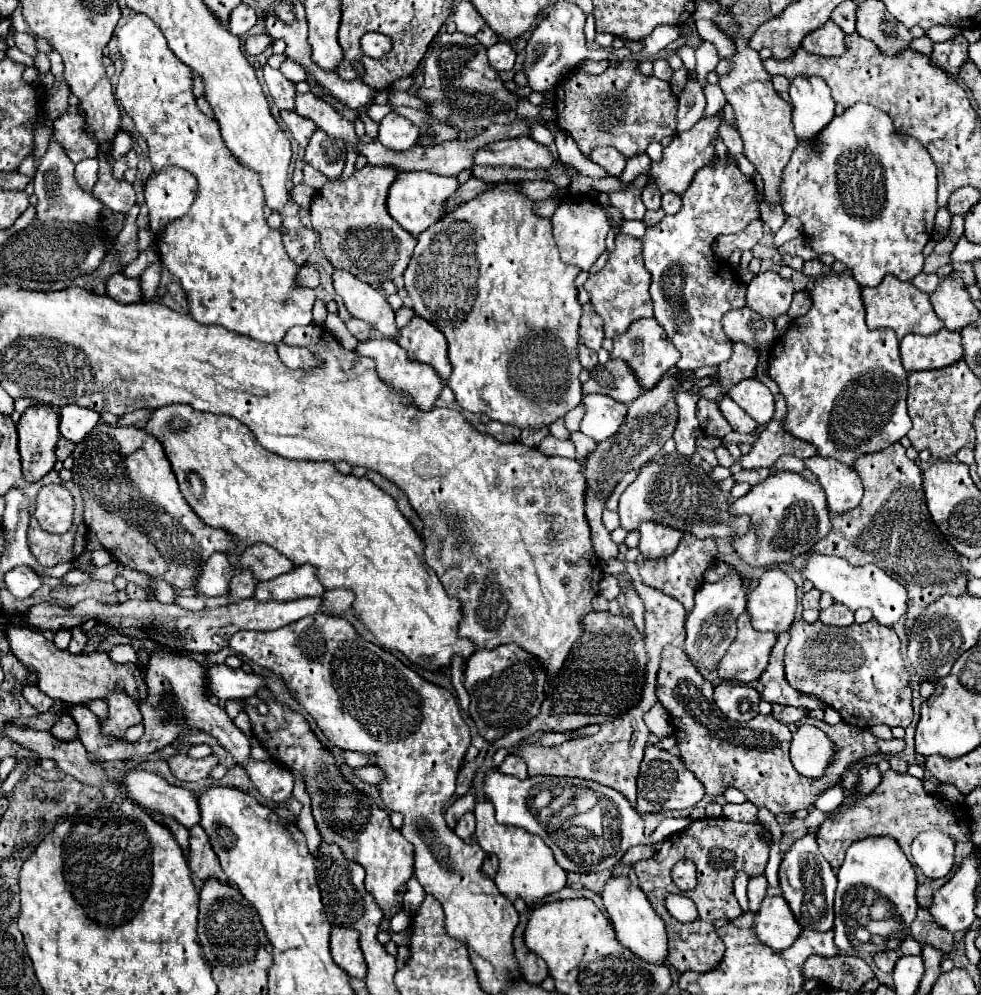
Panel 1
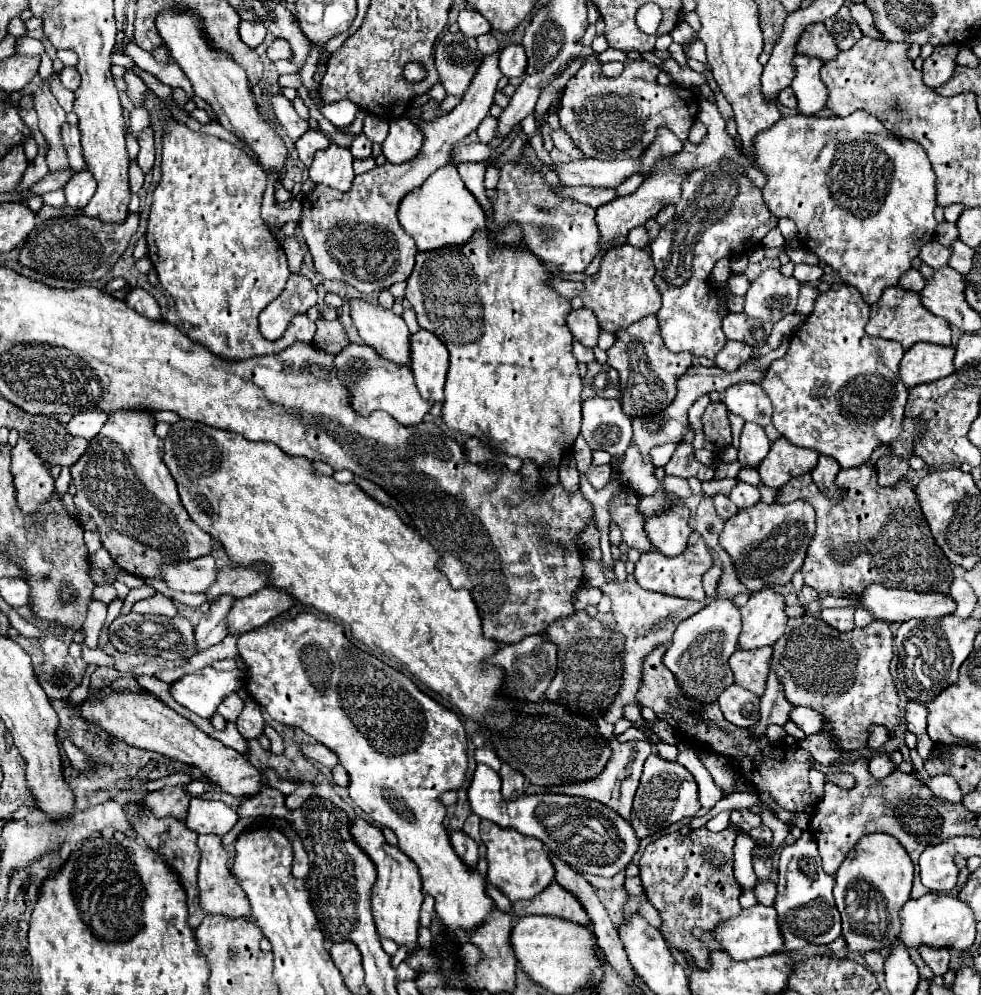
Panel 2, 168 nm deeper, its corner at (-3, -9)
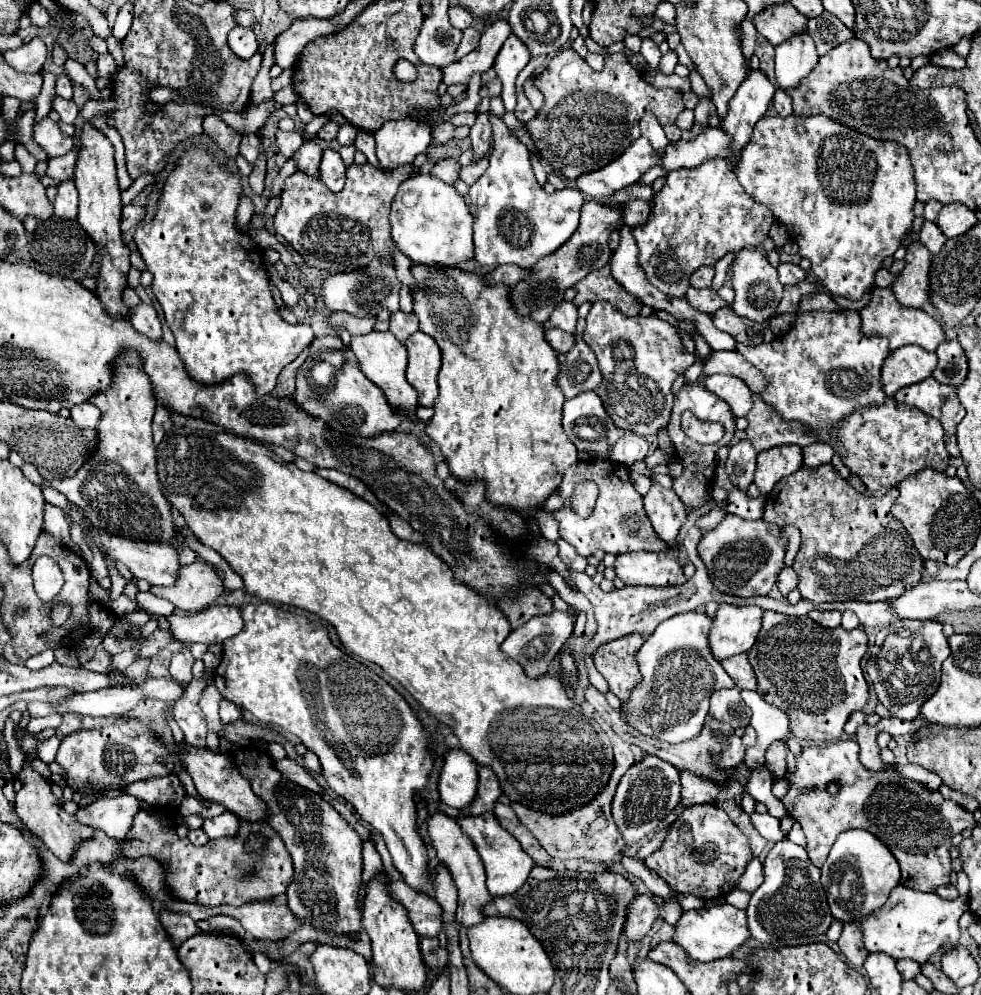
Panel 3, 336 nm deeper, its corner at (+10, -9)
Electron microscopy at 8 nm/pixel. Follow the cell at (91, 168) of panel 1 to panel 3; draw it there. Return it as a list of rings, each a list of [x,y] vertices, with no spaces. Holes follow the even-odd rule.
[[[62,181],[58,185],[58,195],[54,201],[54,215],[64,219],[76,219],[78,211],[78,191],[72,181]]]

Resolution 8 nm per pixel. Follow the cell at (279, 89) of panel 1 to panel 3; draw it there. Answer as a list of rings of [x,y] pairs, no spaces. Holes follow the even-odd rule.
[[[282,129],[276,131],[278,149],[280,149],[282,155],[286,155],[286,157],[294,155],[294,151],[302,145],[302,141],[304,141],[304,137],[302,137],[298,131],[282,131]]]

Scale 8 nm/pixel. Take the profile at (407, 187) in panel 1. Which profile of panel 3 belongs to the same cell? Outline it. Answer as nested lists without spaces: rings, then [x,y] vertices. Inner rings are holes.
[[[424,163],[420,173],[406,179],[390,209],[390,225],[392,225],[392,239],[396,241],[398,249],[410,257],[414,263],[424,265],[446,265],[454,267],[466,259],[472,259],[472,215],[464,203],[464,197],[458,195],[454,185],[448,185],[434,177],[432,163]]]

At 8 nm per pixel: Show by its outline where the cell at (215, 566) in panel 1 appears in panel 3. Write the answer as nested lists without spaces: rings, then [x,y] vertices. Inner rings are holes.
[[[102,535],[102,543],[112,557],[122,561],[136,579],[146,579],[150,585],[168,587],[178,581],[180,551],[162,543],[138,543],[114,535]]]

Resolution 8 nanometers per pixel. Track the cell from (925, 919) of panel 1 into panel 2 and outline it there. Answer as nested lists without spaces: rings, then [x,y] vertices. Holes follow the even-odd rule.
[[[921,947],[921,957],[923,961],[931,967],[935,975],[945,975],[949,969],[949,949],[931,949],[931,947]]]

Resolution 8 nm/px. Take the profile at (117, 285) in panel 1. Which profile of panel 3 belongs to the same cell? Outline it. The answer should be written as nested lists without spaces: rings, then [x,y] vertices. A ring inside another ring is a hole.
[[[138,303],[136,307],[130,307],[130,317],[128,321],[136,327],[136,331],[144,333],[150,339],[160,339],[162,337],[162,327],[158,321],[158,315],[152,305],[148,303]]]

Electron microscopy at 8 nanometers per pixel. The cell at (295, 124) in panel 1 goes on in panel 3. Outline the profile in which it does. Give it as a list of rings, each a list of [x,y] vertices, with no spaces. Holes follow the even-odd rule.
[[[304,139],[302,147],[292,155],[298,169],[310,177],[318,177],[318,163],[322,159],[322,147],[314,139]]]

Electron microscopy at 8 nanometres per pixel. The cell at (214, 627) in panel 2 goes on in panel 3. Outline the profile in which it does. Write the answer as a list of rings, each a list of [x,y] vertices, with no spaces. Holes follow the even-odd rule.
[[[182,643],[182,649],[172,655],[170,675],[182,683],[190,683],[192,681],[192,665],[194,665],[194,657],[190,653],[190,643]]]

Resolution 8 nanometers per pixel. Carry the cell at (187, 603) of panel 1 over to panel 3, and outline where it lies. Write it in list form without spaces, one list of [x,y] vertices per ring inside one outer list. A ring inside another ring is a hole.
[[[120,595],[120,597],[110,605],[110,609],[112,609],[114,613],[118,613],[118,615],[122,615],[122,613],[134,613],[134,611],[140,611],[140,603],[138,603],[136,599],[128,599],[126,595]]]

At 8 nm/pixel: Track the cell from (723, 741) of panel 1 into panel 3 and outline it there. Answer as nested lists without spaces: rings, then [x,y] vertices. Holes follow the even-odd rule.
[[[628,635],[626,639],[606,643],[606,647],[594,653],[596,669],[602,673],[602,677],[610,685],[610,691],[622,703],[628,703],[632,691],[642,683],[636,653],[644,641],[646,641],[644,635]]]

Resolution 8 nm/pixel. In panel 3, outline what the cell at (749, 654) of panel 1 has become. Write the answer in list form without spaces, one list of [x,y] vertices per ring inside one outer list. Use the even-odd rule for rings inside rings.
[[[740,653],[722,661],[726,673],[734,679],[738,689],[756,689],[756,675],[748,663],[748,655]]]

